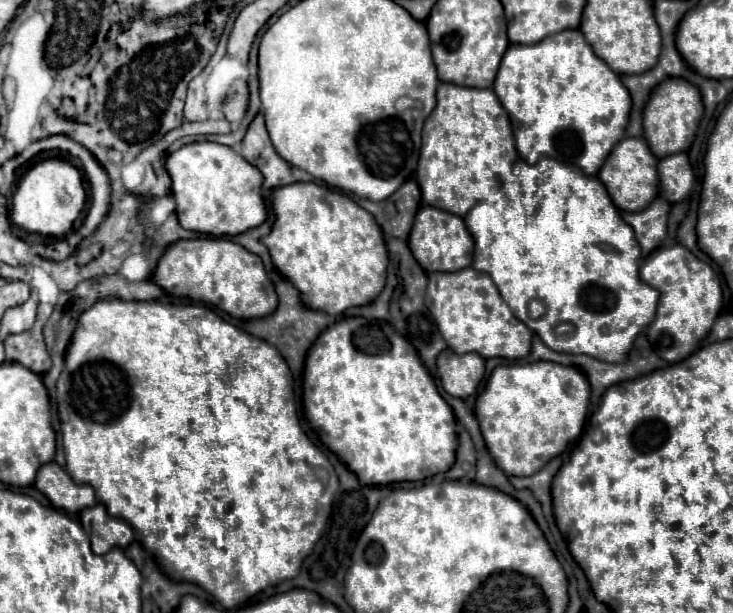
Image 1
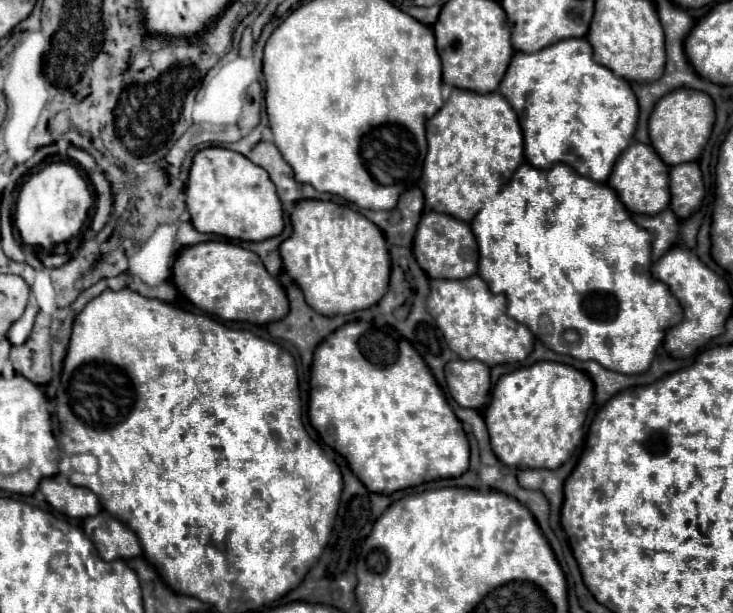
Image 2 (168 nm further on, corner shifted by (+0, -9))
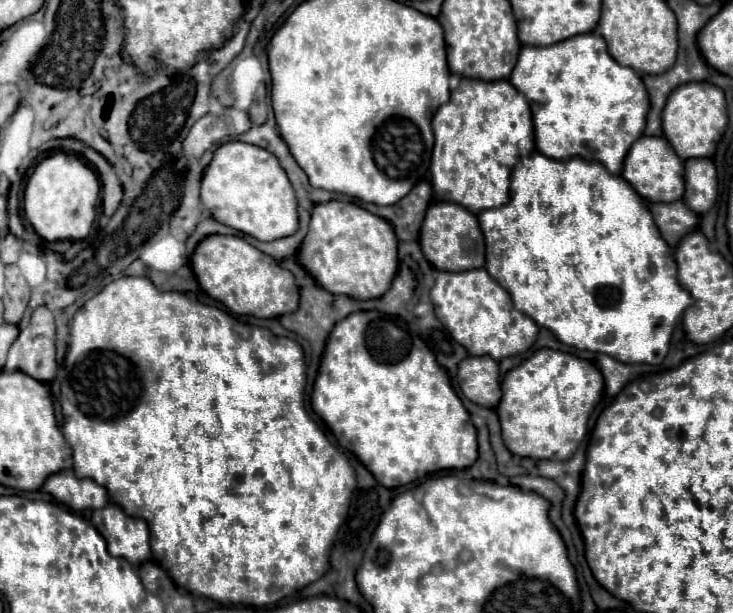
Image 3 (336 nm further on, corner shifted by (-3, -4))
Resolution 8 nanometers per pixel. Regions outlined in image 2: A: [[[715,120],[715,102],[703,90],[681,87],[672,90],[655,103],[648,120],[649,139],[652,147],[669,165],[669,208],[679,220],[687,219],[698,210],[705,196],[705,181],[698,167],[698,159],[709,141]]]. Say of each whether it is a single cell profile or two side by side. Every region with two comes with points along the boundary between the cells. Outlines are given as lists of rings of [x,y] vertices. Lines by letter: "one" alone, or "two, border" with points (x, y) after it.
A: two, border (697, 161), (692, 160), (678, 163), (669, 168)

